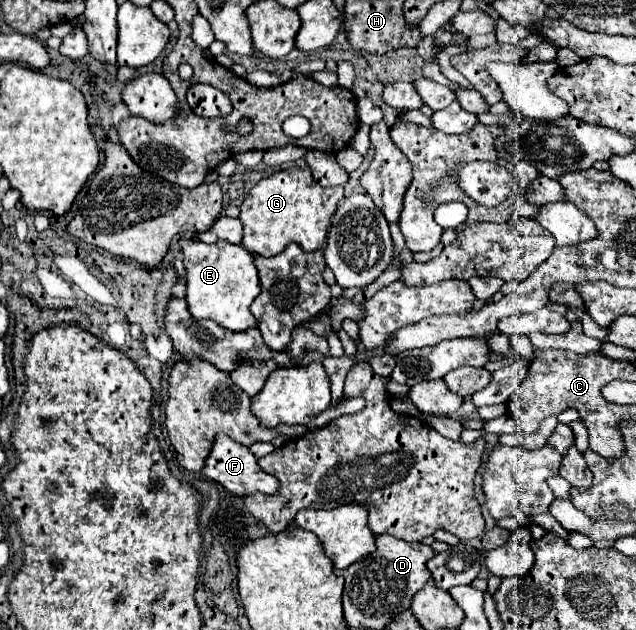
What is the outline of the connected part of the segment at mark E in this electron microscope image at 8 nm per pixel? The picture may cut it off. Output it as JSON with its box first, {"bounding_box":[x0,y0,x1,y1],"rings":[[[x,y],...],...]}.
{"bounding_box":[180,240,260,332],"rings":[[[180,240],[184,268],[186,268],[186,302],[188,310],[196,320],[214,320],[230,332],[242,332],[256,328],[256,318],[250,312],[252,300],[260,294],[258,272],[252,254],[244,246],[214,242],[204,244],[200,240]]]}

